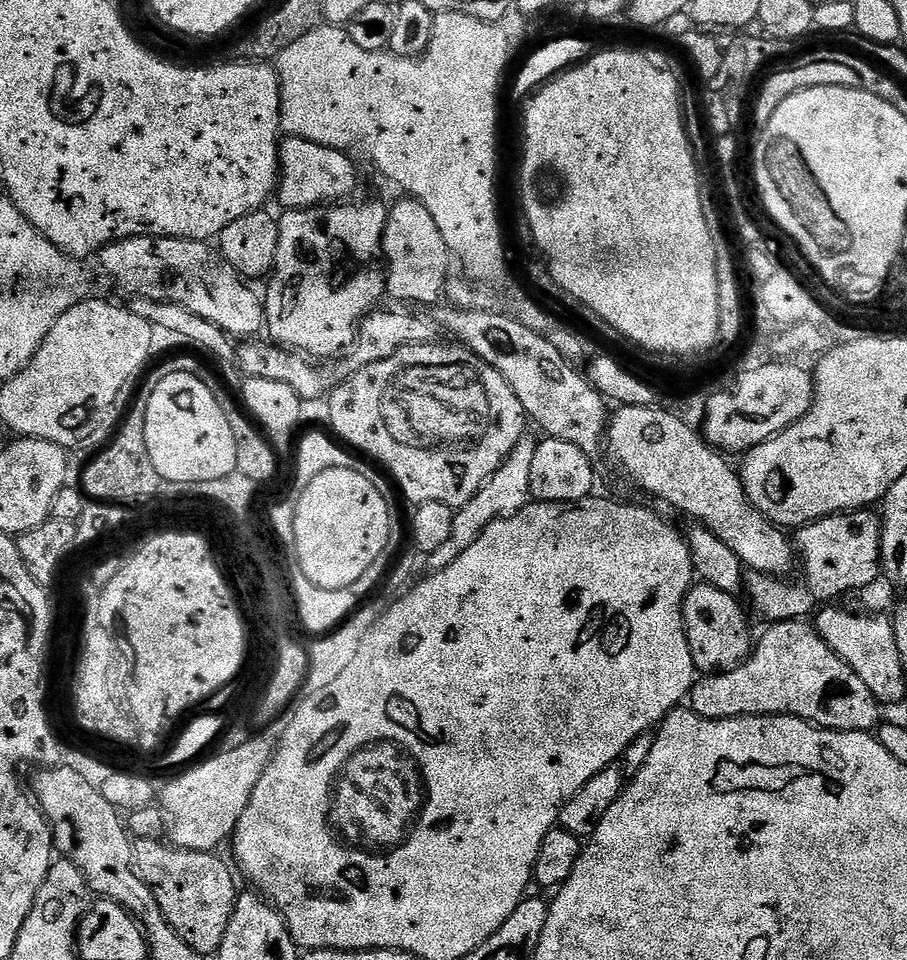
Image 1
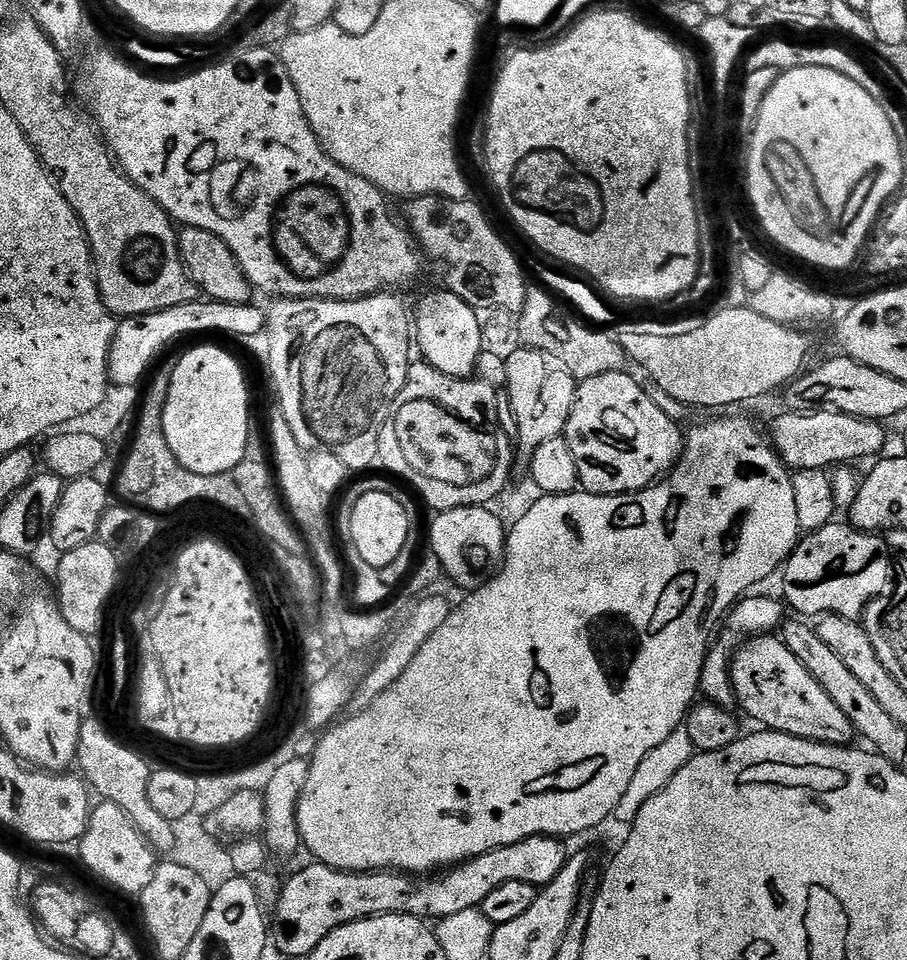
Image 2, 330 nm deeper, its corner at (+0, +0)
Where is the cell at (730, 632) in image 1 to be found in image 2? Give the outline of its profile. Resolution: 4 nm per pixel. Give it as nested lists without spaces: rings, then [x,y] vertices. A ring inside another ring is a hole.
[[[761,634],[743,641],[731,657],[730,675],[735,703],[740,703],[741,710],[767,731],[830,746],[848,746],[857,739],[850,719],[834,704],[826,690],[814,682],[810,670],[790,654],[779,635]]]

